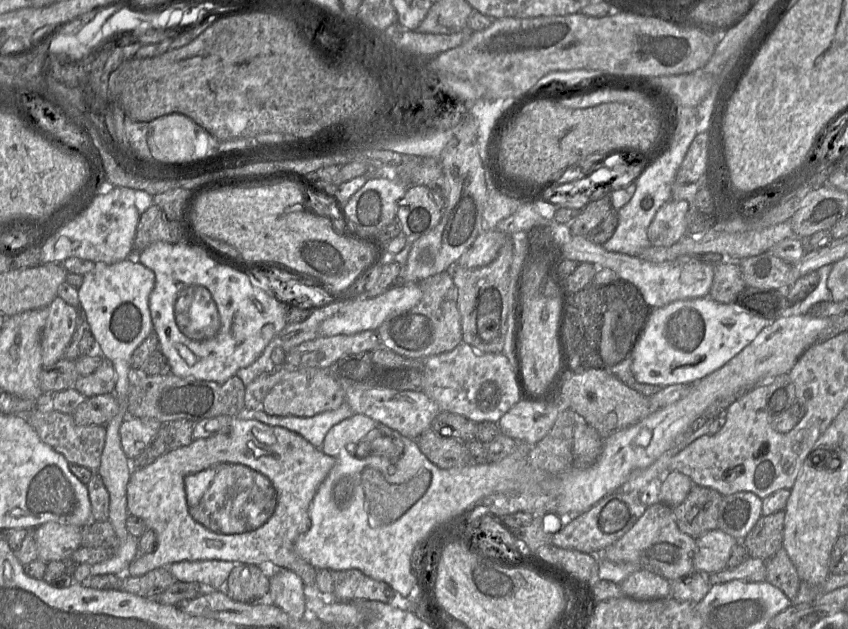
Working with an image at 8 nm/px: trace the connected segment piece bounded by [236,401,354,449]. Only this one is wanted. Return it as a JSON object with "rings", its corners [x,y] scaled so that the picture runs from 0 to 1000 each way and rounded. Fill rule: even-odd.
{"rings":[[[407,638],[399,650],[379,655],[367,663],[321,661],[305,650],[287,650],[278,663],[288,668],[304,668],[320,677],[328,677],[355,692],[373,712],[379,712],[387,685],[400,671],[417,658]]]}

